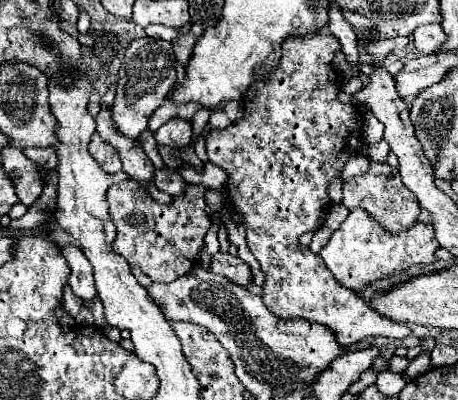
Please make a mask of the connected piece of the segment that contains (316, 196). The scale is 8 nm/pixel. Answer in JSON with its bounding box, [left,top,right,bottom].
[206,34,410,346]

